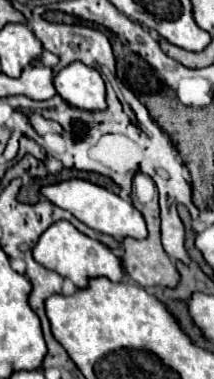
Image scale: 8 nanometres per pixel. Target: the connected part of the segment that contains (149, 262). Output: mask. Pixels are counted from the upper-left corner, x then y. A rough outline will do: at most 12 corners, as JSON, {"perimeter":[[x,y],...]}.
{"perimeter":[[143,205],[149,237],[125,239],[127,273],[141,287],[177,287],[161,247],[159,211]]}

